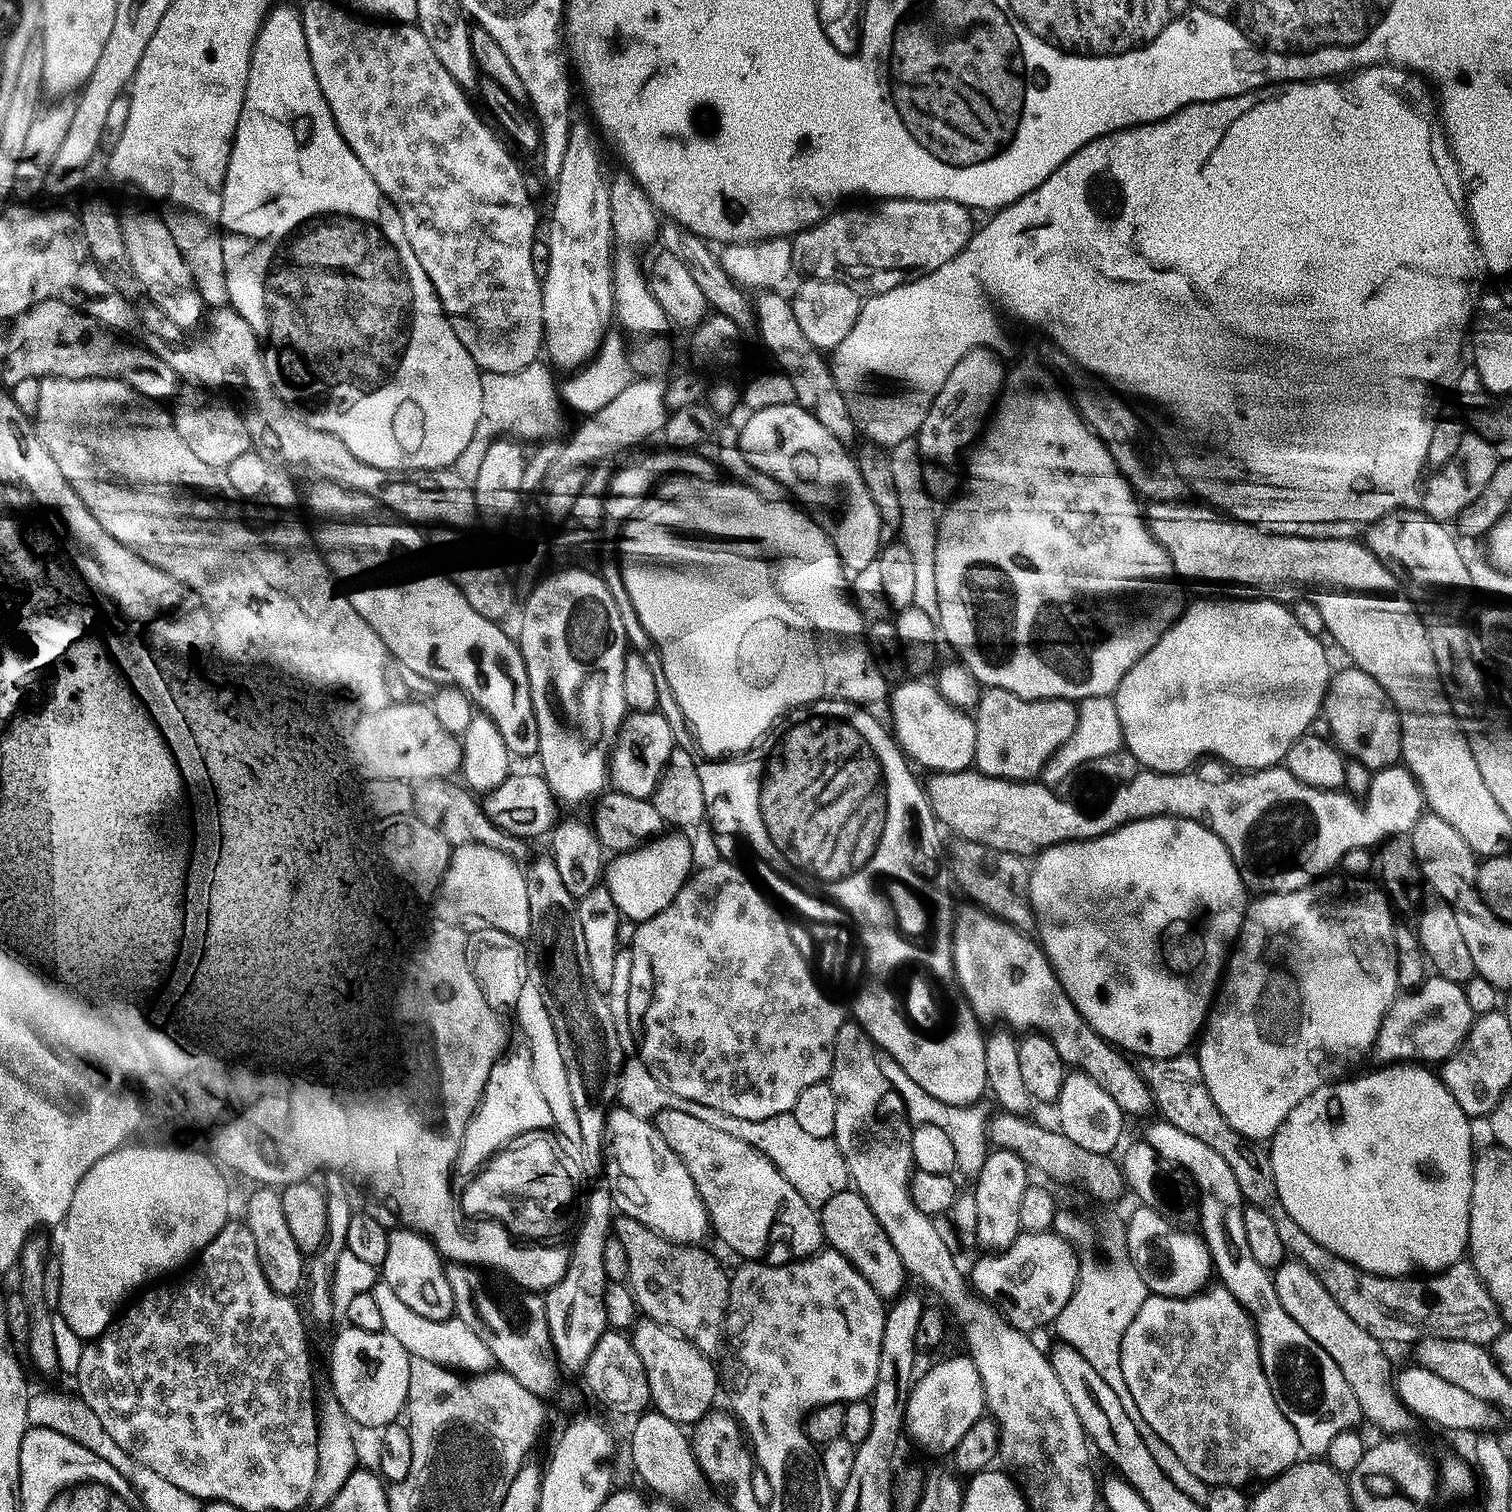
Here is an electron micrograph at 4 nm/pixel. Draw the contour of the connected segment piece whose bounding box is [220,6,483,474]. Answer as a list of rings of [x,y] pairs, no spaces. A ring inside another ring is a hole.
[[[278,6],[269,11],[260,37],[256,39],[250,78],[246,86],[246,102],[242,106],[242,118],[238,122],[224,183],[220,226],[224,237],[228,304],[238,314],[242,314],[246,322],[250,322],[264,349],[264,361],[266,370],[270,370],[270,378],[278,381],[285,397],[293,401],[301,400],[308,407],[306,412],[312,425],[346,442],[350,454],[354,454],[366,466],[389,474],[455,469],[466,446],[473,441],[482,417],[483,378],[480,367],[476,365],[474,358],[470,358],[470,350],[466,350],[466,346],[458,342],[458,334],[454,334],[454,326],[444,312],[442,302],[434,290],[434,282],[430,282],[430,274],[422,270],[422,262],[418,262],[418,254],[414,254],[414,246],[410,246],[410,238],[406,238],[406,226],[398,210],[389,202],[386,194],[382,194],[378,182],[370,178],[366,166],[358,162],[358,154],[350,150],[346,138],[342,138],[334,122],[334,114],[322,94],[322,86],[318,86],[318,78],[310,62],[304,18],[297,9],[295,12],[292,8]]]

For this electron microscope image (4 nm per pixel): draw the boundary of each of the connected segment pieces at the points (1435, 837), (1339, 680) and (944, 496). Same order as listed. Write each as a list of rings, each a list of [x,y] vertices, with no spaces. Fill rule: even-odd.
[[[1425,814],[1413,828],[1411,825],[1410,839],[1414,846],[1414,854],[1418,858],[1421,877],[1433,893],[1475,893],[1479,889],[1481,857],[1470,848],[1470,842],[1466,842],[1466,838],[1462,838],[1462,834],[1458,834],[1458,830],[1450,826],[1450,822]]]
[[[1348,666],[1345,672],[1337,671],[1332,677],[1331,684],[1328,685],[1328,693],[1324,699],[1324,711],[1322,713],[1323,723],[1328,723],[1331,739],[1337,748],[1349,761],[1357,760],[1364,768],[1369,768],[1369,773],[1380,774],[1385,770],[1392,770],[1397,763],[1401,763],[1404,755],[1404,735],[1400,725],[1400,715],[1396,709],[1396,704],[1378,686],[1370,674],[1366,674],[1360,668]]]
[[[986,348],[966,354],[966,358],[954,366],[946,386],[942,386],[942,394],[938,394],[930,406],[926,422],[922,422],[918,439],[924,481],[926,490],[937,502],[951,501],[961,491],[962,461],[969,449],[983,437],[1005,391],[1004,364],[996,356],[999,355],[995,351]]]

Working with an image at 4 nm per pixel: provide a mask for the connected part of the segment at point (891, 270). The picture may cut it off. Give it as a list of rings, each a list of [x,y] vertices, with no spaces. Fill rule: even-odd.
[[[881,200],[873,208],[852,208],[849,212],[833,211],[820,224],[800,232],[792,240],[794,258],[792,267],[809,280],[829,280],[844,283],[861,298],[884,296],[903,284],[942,270],[958,254],[970,246],[978,231],[978,224],[972,221],[973,209],[949,200]]]

